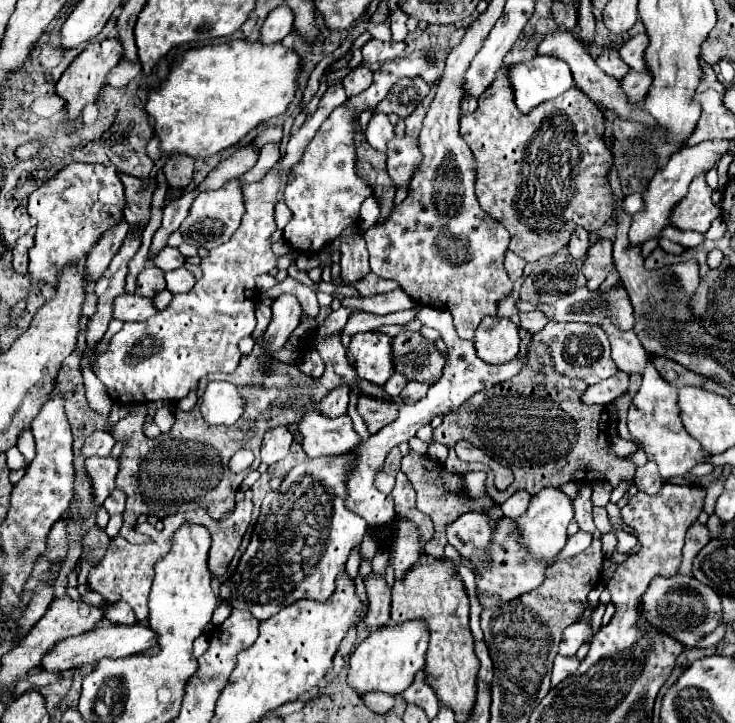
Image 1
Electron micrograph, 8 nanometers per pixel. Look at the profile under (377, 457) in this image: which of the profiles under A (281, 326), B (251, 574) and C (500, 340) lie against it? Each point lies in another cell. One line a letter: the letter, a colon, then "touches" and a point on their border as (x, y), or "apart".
A: apart
B: touches (346, 495)
C: touches (485, 361)

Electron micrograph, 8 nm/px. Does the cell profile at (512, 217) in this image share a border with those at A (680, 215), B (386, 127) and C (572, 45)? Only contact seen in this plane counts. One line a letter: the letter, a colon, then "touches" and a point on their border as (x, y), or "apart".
A: apart
B: apart
C: touches (585, 94)

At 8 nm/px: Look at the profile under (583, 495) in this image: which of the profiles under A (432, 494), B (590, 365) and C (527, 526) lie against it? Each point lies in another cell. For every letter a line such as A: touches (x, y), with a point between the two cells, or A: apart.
A: apart
B: apart
C: touches (573, 509)

